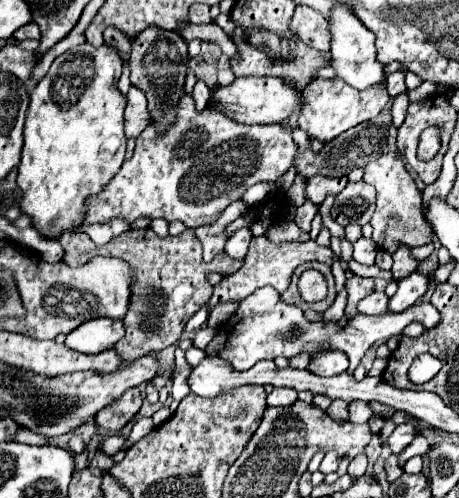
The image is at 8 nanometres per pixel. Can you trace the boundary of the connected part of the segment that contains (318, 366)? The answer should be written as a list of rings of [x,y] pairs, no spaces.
[[[324,352],[310,362],[308,370],[318,376],[338,376],[348,370],[348,356],[344,352]]]

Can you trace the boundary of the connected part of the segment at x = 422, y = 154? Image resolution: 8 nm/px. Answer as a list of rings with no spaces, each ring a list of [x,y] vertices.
[[[428,128],[420,136],[420,146],[418,146],[418,158],[420,160],[430,160],[440,148],[440,134],[438,128]]]

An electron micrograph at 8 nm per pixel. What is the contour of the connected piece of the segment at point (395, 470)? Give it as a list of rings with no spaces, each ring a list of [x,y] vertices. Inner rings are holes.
[[[392,454],[388,460],[386,460],[386,472],[388,472],[388,480],[394,482],[398,476],[404,474],[404,470],[398,466],[398,456]]]

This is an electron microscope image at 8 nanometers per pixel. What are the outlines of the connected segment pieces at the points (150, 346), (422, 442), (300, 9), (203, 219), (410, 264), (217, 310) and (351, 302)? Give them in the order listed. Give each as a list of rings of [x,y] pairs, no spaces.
[[[126,230],[120,236],[112,238],[108,244],[98,248],[88,234],[64,232],[58,238],[64,248],[64,262],[68,266],[82,266],[94,256],[116,256],[126,260],[132,268],[132,296],[128,304],[128,312],[124,316],[126,336],[116,342],[116,352],[122,358],[122,364],[128,364],[136,358],[142,358],[150,352],[164,350],[180,340],[184,332],[184,324],[206,304],[212,296],[212,284],[208,282],[210,272],[232,274],[242,262],[232,260],[228,254],[220,252],[212,262],[202,260],[202,244],[196,238],[194,230],[186,230],[180,236],[160,238],[154,230]]]
[[[418,432],[416,436],[414,436],[414,440],[400,452],[400,466],[404,466],[404,462],[408,460],[408,458],[412,458],[412,456],[416,456],[416,454],[424,454],[426,450],[428,450],[428,440],[426,440],[426,436],[422,434],[422,432]]]
[[[296,6],[294,16],[290,20],[290,30],[304,40],[310,48],[316,48],[320,52],[330,50],[330,34],[328,34],[328,24],[320,12],[308,6]]]
[[[184,92],[180,104],[176,104],[176,120],[172,128],[160,132],[156,124],[148,124],[144,132],[138,136],[138,144],[134,148],[134,156],[126,160],[120,172],[108,182],[104,192],[90,196],[84,212],[84,226],[110,222],[114,218],[122,218],[126,222],[134,222],[138,218],[164,218],[168,222],[182,220],[188,228],[198,228],[204,224],[216,222],[216,216],[232,204],[234,200],[242,198],[244,192],[254,186],[256,182],[276,182],[294,162],[298,152],[298,144],[292,138],[292,126],[284,124],[258,124],[246,126],[216,110],[208,104],[202,112],[196,110],[196,102],[190,94]]]
[[[406,246],[398,248],[398,250],[392,254],[392,260],[394,260],[394,264],[392,264],[392,274],[394,274],[396,280],[402,280],[404,276],[408,276],[410,272],[414,272],[414,270],[418,268],[418,260],[414,260],[414,258],[410,256],[410,252],[408,252]]]
[[[229,302],[226,304],[218,304],[210,312],[208,317],[208,326],[214,329],[219,328],[221,325],[226,324],[228,320],[234,315],[238,308],[238,302]]]
[[[352,276],[348,282],[348,306],[346,306],[346,318],[350,320],[352,316],[358,316],[358,302],[374,292],[374,278],[362,278],[362,276]]]

